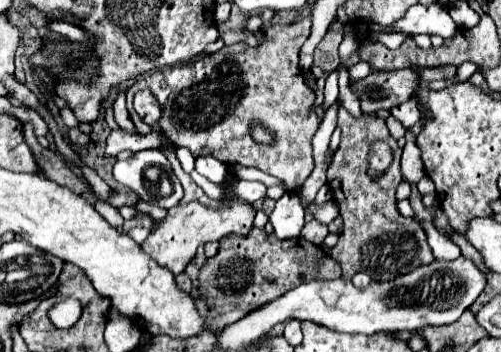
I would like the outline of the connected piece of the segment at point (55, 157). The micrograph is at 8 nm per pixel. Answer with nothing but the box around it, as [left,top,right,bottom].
[23,129,91,195]

